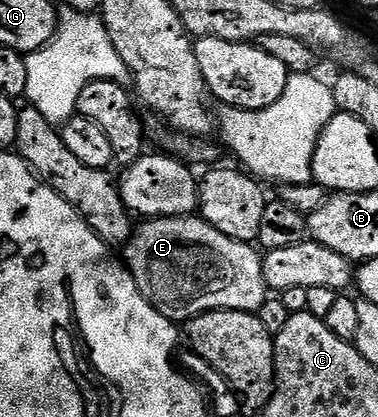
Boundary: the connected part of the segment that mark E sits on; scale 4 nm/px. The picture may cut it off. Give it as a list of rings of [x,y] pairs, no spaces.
[[[201,216],[151,218],[143,221],[131,234],[124,253],[124,265],[136,280],[142,295],[171,320],[189,320],[210,310],[257,312],[268,297],[266,276],[262,267],[263,255],[249,242],[237,242],[234,238],[224,236],[224,232],[217,230]]]

